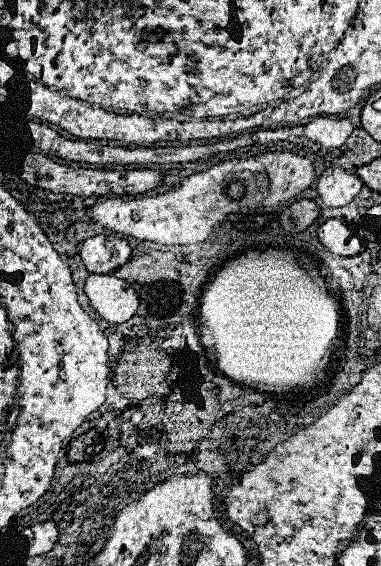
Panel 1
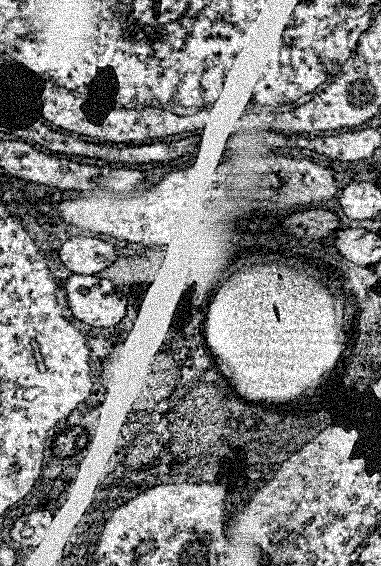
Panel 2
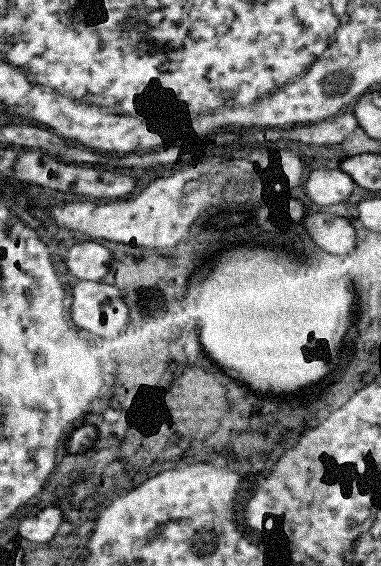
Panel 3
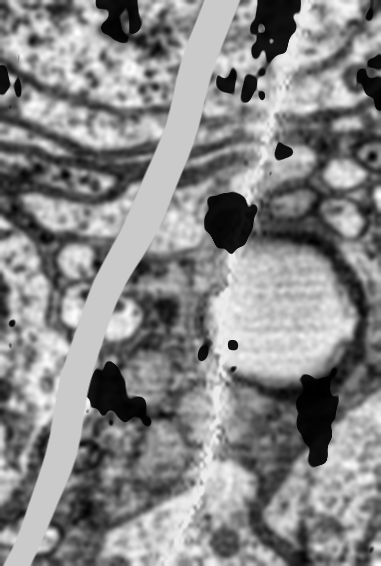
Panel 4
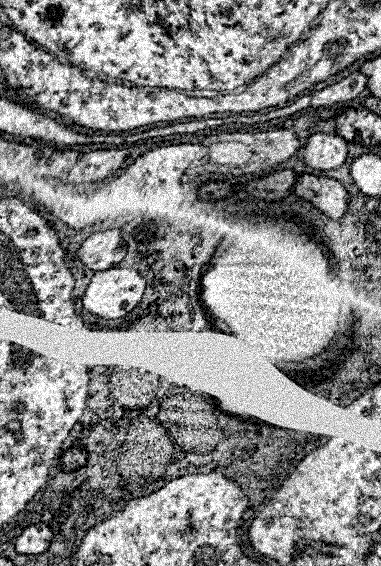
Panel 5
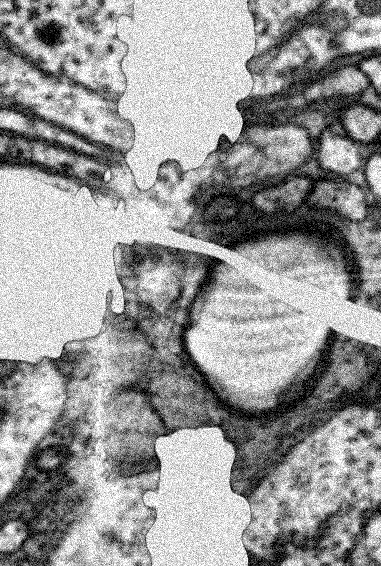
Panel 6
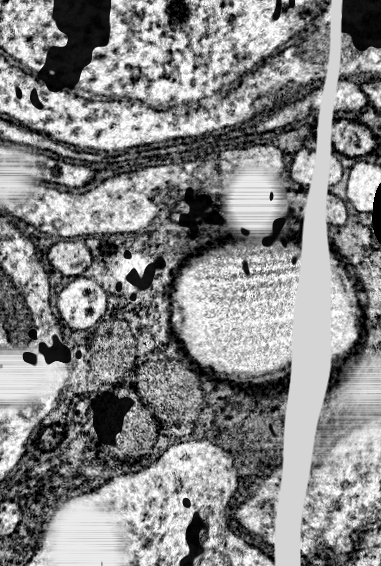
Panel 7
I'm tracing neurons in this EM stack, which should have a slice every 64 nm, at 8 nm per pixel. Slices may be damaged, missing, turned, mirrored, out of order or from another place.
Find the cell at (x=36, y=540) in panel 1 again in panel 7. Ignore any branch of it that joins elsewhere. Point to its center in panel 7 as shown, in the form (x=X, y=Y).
(x=4, y=522)

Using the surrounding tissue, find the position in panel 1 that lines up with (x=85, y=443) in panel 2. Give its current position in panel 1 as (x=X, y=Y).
(x=97, y=445)

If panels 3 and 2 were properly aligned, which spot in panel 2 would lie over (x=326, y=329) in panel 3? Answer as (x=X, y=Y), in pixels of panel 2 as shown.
(x=323, y=341)

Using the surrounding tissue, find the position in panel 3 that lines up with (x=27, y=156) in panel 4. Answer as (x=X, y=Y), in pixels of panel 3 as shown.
(x=38, y=158)

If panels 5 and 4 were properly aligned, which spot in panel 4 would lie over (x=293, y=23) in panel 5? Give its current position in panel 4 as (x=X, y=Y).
(x=313, y=40)

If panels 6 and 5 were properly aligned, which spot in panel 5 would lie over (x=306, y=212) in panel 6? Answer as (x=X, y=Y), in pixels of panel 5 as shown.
(x=287, y=199)

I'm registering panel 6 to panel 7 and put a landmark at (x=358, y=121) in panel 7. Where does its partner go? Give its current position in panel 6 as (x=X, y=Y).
(x=361, y=100)

